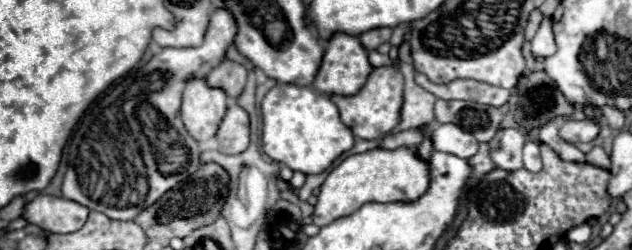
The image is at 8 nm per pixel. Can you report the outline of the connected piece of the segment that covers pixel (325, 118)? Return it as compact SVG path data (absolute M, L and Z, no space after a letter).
M276 85L272 87L262 101L262 149L264 153L306 175L316 175L326 171L344 151L354 147L352 131L342 123L338 107L328 95L318 93L316 89L298 87L298 85Z

